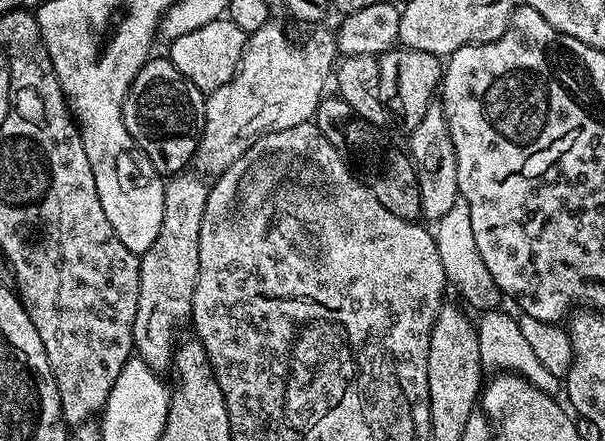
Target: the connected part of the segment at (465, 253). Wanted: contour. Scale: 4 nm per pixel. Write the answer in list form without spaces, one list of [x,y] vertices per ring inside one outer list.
[[[458,197],[456,203],[440,219],[437,219],[434,235],[437,240],[437,250],[440,252],[441,263],[447,281],[458,288],[463,298],[478,312],[499,309],[504,302],[504,295],[492,279],[492,274],[484,265],[480,252],[476,249],[476,238],[473,235],[471,213],[467,201]]]

